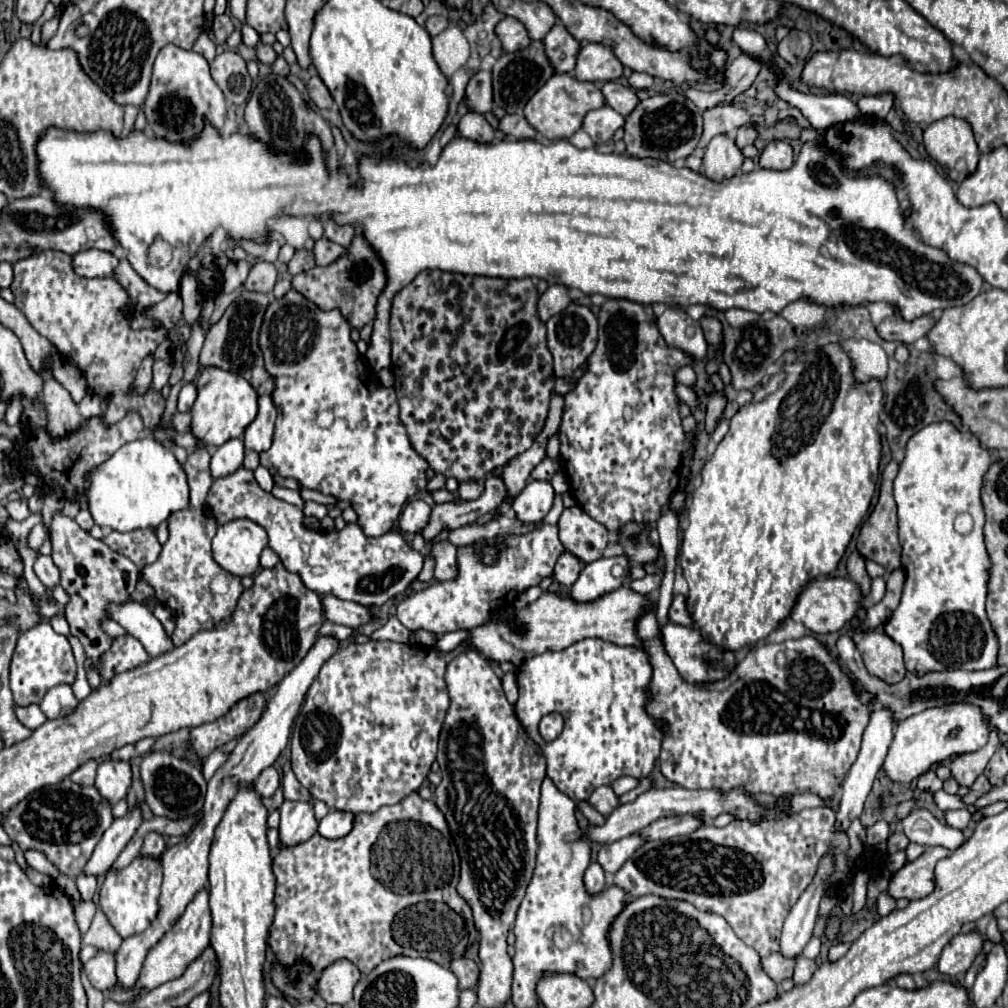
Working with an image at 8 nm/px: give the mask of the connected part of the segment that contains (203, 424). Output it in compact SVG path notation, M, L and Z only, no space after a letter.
M204 367L196 377L196 389L198 397L190 409L190 433L206 447L220 447L228 439L242 437L244 429L248 423L252 423L258 411L258 393L252 389L252 385L246 379L240 379L236 373L220 371L218 367Z

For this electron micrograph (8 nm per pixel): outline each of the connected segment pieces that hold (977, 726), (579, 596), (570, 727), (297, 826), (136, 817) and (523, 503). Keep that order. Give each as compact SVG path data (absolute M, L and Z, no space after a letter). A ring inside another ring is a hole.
M952 703L952 705L942 705L942 707L932 707L926 709L918 715L912 715L898 723L894 741L888 749L886 761L884 761L884 771L892 781L902 781L910 783L912 779L920 777L924 771L932 769L934 765L954 757L954 755L964 755L964 753L974 753L982 749L988 741L988 727L984 727L982 721L982 711L978 705L972 703ZM960 729L956 737L950 737L950 731Z
M620 555L620 557L596 559L592 563L588 563L580 571L580 577L566 591L566 597L570 597L576 603L590 603L606 593L616 591L622 585L622 577L612 575L614 565L622 565L624 569L628 569L628 559L624 559L624 555Z
M582 639L562 651L546 651L546 653L540 653L540 655L534 655L526 661L522 661L516 669L516 679L518 679L518 689L520 689L520 699L516 703L516 715L518 715L518 721L524 725L524 729L528 731L530 739L542 749L542 755L546 757L546 773L548 777L554 781L554 785L566 793L572 801L582 801L582 799L588 799L592 795L592 791L600 785L612 785L618 777L624 777L624 775L630 775L630 777L636 777L636 779L644 779L650 775L650 771L654 769L654 763L660 755L660 745L662 745L662 739L664 739L664 727L658 727L656 721L646 713L646 705L650 701L650 693L648 693L648 685L650 685L650 679L652 679L652 665L648 661L648 655L642 647L620 647L620 645L614 645L614 643L608 643L604 639ZM546 713L560 713L564 717L564 731L558 735L558 739L554 739L552 743L544 741L538 733L538 723L540 719L546 715Z
M314 799L310 801L284 801L280 807L280 841L282 845L296 845L310 839L318 831L314 817Z
M136 805L130 811L130 815L122 817L122 819L114 819L114 823L110 825L110 829L102 835L100 843L96 845L94 855L88 861L88 867L84 867L84 873L88 873L88 875L108 873L110 865L116 861L116 857L126 847L126 843L132 839L132 835L136 833L136 829L140 827L142 821L144 819L142 819L140 805Z
M528 481L528 485L514 497L512 509L516 519L524 523L538 523L546 517L554 501L554 489L548 481Z

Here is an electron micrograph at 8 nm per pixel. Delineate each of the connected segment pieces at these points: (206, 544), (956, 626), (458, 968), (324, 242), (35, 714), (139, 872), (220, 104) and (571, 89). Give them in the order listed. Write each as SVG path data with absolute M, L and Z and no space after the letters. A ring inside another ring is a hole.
M196 447L196 451L188 455L188 461L184 465L188 485L190 485L190 507L170 515L170 521L168 521L170 537L164 543L160 557L152 565L146 565L140 571L142 579L152 583L156 591L156 599L160 603L166 603L166 607L170 607L176 613L176 629L172 633L174 645L186 643L198 631L212 629L216 623L220 623L220 619L226 619L228 615L232 615L238 603L238 597L244 591L244 587L240 585L240 579L224 571L212 557L210 541L216 533L216 519L208 515L208 511L204 509L206 495L212 485L212 475L208 467L210 467L210 453L204 447ZM216 575L224 575L228 579L228 589L222 593L214 593L210 589L210 583Z
M938 421L938 423L930 423L926 427L922 427L918 433L914 433L904 449L904 459L900 463L898 475L894 479L894 499L898 505L898 537L900 537L900 545L902 545L902 569L906 573L906 583L904 583L904 593L902 593L902 603L896 607L896 611L892 613L892 617L884 623L886 633L904 649L904 663L908 671L916 671L920 675L928 673L928 671L944 671L944 669L968 669L968 671L984 671L996 665L996 635L990 627L990 621L986 617L986 591L988 591L988 555L984 551L984 537L982 537L982 527L984 527L984 509L980 503L980 487L982 487L982 477L990 467L990 453L988 449L984 449L978 441L978 437L970 431L960 431L958 427L954 427L948 421ZM960 513L970 513L974 519L972 531L966 535L960 535L954 529L954 519Z
M456 957L456 959L450 961L450 969L452 969L452 973L458 977L458 987L460 987L460 991L464 991L464 989L474 989L474 987L478 985L480 967L478 967L478 963L474 963L472 959Z
M318 239L314 245L314 255L316 255L316 265L330 265L334 261L338 261L344 255L344 247L328 241L328 239Z
M38 705L16 707L16 715L18 715L20 723L22 723L24 727L32 729L32 731L40 727L40 725L46 721L46 715L42 713L42 709L40 709Z
M136 857L126 869L110 871L100 887L98 907L108 917L110 925L122 939L138 935L150 927L160 911L160 885L162 885L162 871L160 861L154 857Z
M166 45L160 49L154 61L150 93L144 101L144 113L148 119L148 131L152 135L164 135L164 139L172 141L192 141L196 135L200 135L204 119L208 119L216 129L222 127L226 99L210 75L208 61L200 53L186 51L176 45Z
M556 73L552 75L552 79L548 79L548 83L544 83L540 91L532 95L532 99L524 107L524 115L528 123L550 141L568 139L582 127L584 115L590 109L598 109L602 105L604 105L604 95L594 83L582 83L568 73Z

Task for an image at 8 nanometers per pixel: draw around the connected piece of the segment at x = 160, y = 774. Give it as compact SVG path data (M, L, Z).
M166 751L148 753L142 759L140 773L142 773L142 783L144 783L146 803L156 817L180 819L180 817L198 815L202 811L204 795L206 795L206 781L202 777L200 769L196 769L188 761L178 759Z

